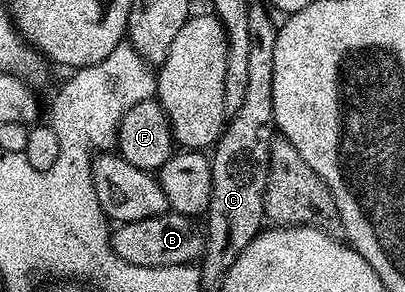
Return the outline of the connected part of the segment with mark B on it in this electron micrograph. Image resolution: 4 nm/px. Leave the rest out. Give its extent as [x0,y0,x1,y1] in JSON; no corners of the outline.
[112,212,206,270]

